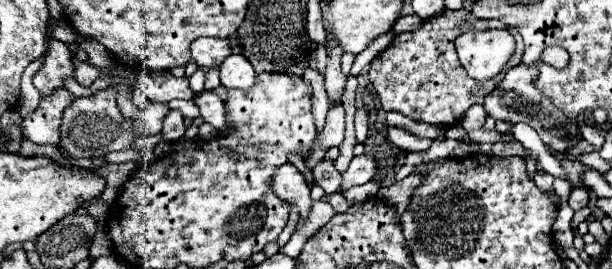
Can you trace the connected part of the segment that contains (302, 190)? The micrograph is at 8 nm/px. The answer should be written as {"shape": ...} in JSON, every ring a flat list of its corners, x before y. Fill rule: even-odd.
{"shape":[[284,163,284,165,276,167,276,171,270,179,270,187,284,203,298,209,298,225,296,227,304,225,310,215,310,207,312,207,310,187,308,187,304,175,292,163]]}

